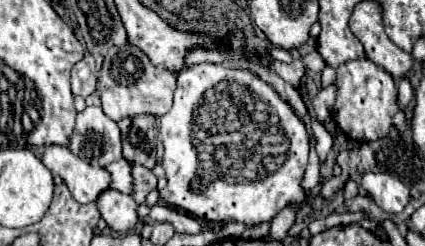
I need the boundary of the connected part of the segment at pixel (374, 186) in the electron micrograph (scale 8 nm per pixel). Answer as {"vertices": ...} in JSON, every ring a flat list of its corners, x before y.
{"vertices":[[365,172,361,178,361,186,369,198,375,200,379,208,385,212,401,212,409,202,409,188,391,174,373,174]]}

